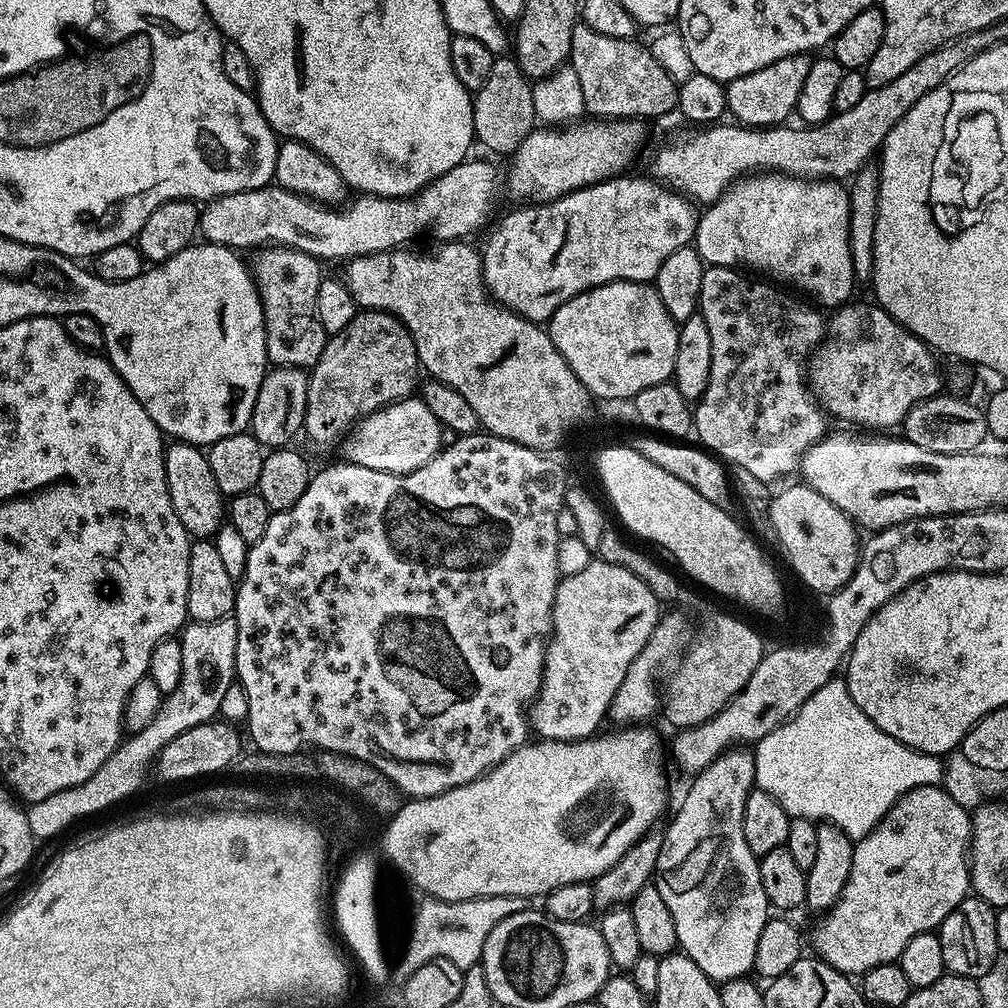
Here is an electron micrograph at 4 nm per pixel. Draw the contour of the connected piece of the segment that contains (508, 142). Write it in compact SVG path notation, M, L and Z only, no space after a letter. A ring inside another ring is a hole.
M497 58L490 66L490 78L486 86L474 93L472 113L474 114L474 140L492 152L511 154L537 127L532 97L533 81L524 75L524 71L512 58ZM508 59L508 60L504 60Z

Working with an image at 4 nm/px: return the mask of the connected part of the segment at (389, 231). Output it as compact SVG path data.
M466 158L454 170L446 170L437 180L432 180L427 186L415 192L412 196L370 196L357 195L357 200L349 199L339 206L329 206L319 200L310 200L299 192L291 192L279 186L269 186L258 190L246 190L238 194L219 196L217 200L207 201L200 214L199 235L209 244L221 244L237 250L255 250L265 246L282 248L297 248L315 256L321 262L340 260L347 262L355 256L378 254L403 249L415 236L429 232L437 236L440 242L456 242L468 238L471 232L476 232L488 220L492 207L496 204L496 195L502 192L502 176L496 173L496 168L488 160L472 160Z

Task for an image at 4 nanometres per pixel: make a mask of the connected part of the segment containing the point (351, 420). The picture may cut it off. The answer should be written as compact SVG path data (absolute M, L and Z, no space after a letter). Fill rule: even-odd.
M357 311L356 317L337 336L331 337L324 345L316 365L310 370L307 388L307 410L304 415L303 431L313 446L328 450L343 441L348 432L370 413L392 404L396 400L407 399L417 389L416 372L421 371L420 359L414 346L414 338L397 316L389 312Z

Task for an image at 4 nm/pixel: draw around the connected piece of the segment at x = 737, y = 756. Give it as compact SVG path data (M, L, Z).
M737 746L724 753L719 760L714 761L709 768L695 773L691 777L692 785L676 812L676 817L669 822L668 828L663 829L664 841L662 850L658 854L654 883L658 894L662 894L662 902L666 902L666 910L670 910L670 918L674 918L674 930L676 931L676 943L679 951L684 952L694 962L698 962L698 970L706 974L713 982L726 980L738 980L747 977L754 969L754 953L758 950L758 937L762 935L762 926L770 919L770 905L766 894L762 890L762 878L760 877L760 862L752 853L750 846L746 846L746 834L742 834L742 814L746 810L746 798L754 791L756 783L756 757L747 747Z

